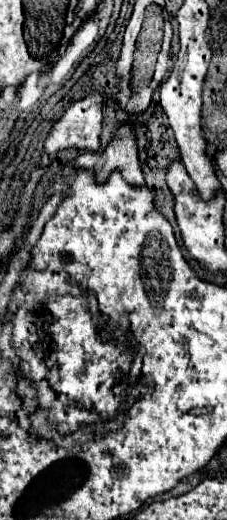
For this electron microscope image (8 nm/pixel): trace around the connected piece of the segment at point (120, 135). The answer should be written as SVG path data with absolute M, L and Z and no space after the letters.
M121 126L115 134L115 142L109 144L101 156L93 156L89 152L81 154L73 162L73 172L79 172L79 170L91 172L99 184L107 182L107 178L109 178L109 174L113 174L113 170L119 170L121 176L131 186L145 186L143 172L141 172L139 158L137 158L135 134L131 130L131 126Z

